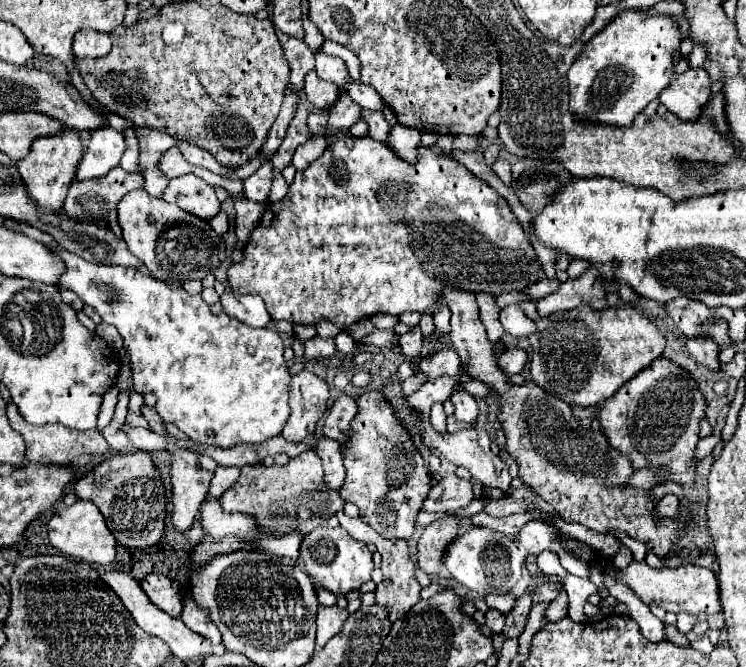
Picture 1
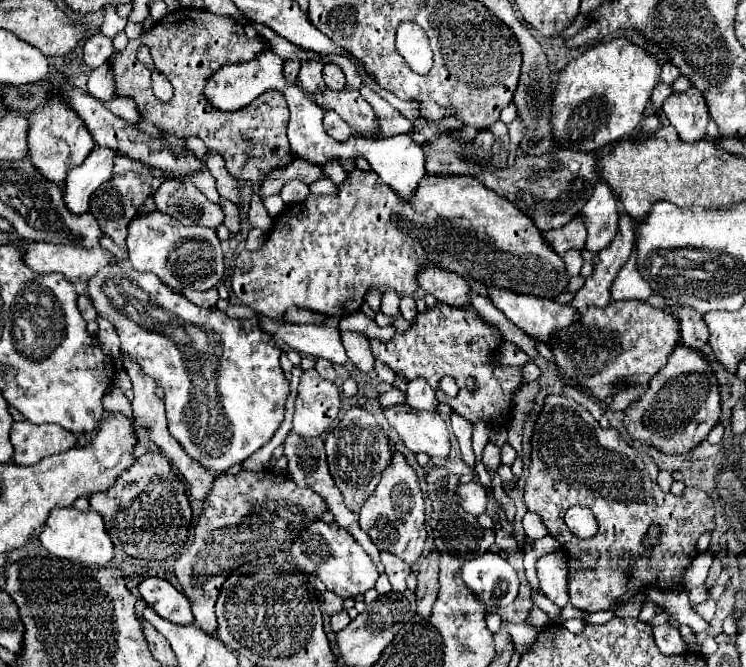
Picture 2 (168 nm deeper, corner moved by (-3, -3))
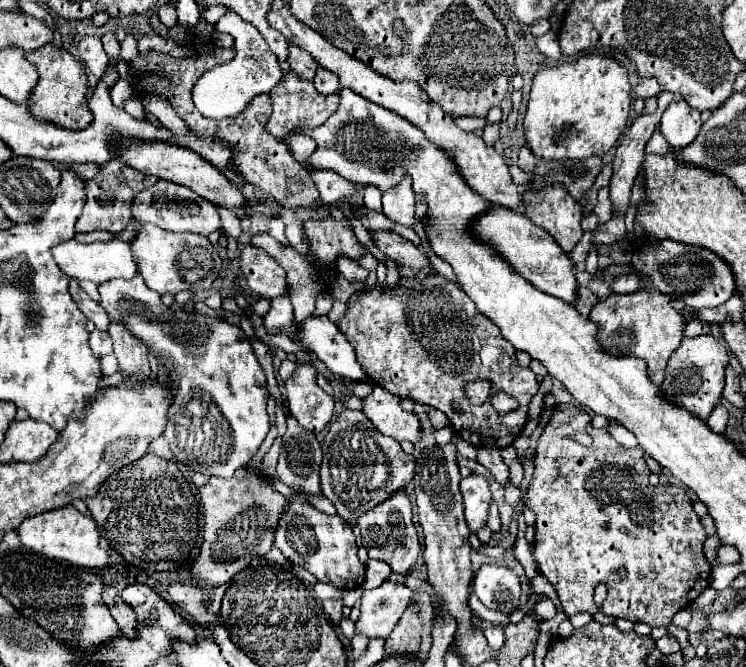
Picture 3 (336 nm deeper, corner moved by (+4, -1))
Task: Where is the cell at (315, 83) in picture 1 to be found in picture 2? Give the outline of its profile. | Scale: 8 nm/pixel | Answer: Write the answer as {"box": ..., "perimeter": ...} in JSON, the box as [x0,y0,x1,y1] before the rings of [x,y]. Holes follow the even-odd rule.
{"box":[298,56,326,94],"perimeter":[[[310,56],[310,58],[302,60],[302,68],[298,72],[298,82],[308,94],[314,94],[316,90],[326,88],[324,80],[322,80],[322,68],[324,68],[324,64],[322,64],[320,56]]]}

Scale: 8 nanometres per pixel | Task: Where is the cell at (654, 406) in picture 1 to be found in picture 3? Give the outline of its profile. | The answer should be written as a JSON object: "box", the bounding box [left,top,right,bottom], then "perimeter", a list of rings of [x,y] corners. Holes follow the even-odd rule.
{"box":[661,334,729,420],"perimeter":[[[711,334],[697,336],[697,338],[683,338],[681,346],[669,358],[669,364],[665,368],[665,380],[661,384],[661,392],[665,400],[675,402],[677,406],[693,412],[693,416],[697,418],[707,420],[713,408],[721,400],[727,364],[729,364],[729,352],[725,348],[725,342],[715,340]],[[683,368],[691,372],[679,372]]]}

